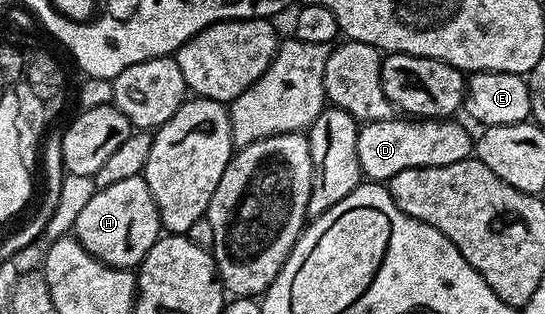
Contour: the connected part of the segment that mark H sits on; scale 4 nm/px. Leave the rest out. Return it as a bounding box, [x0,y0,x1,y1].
[72,175,162,270]

